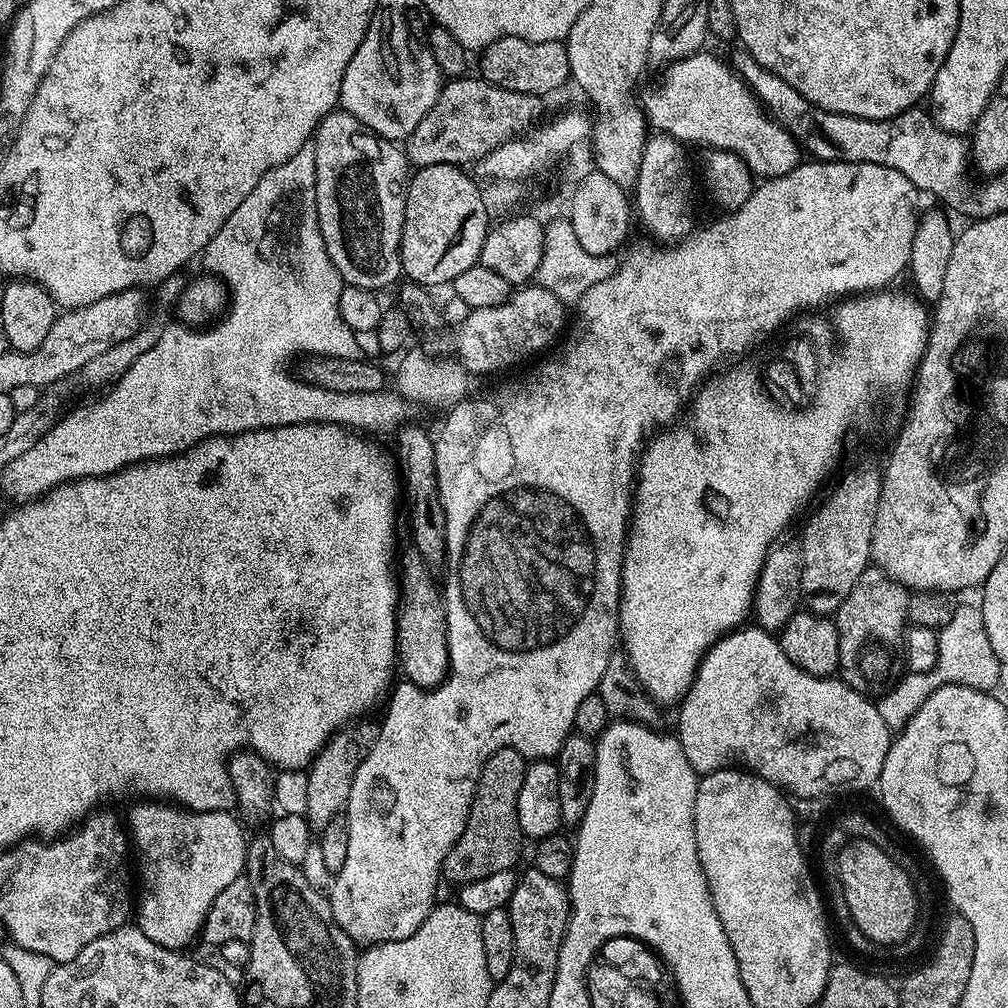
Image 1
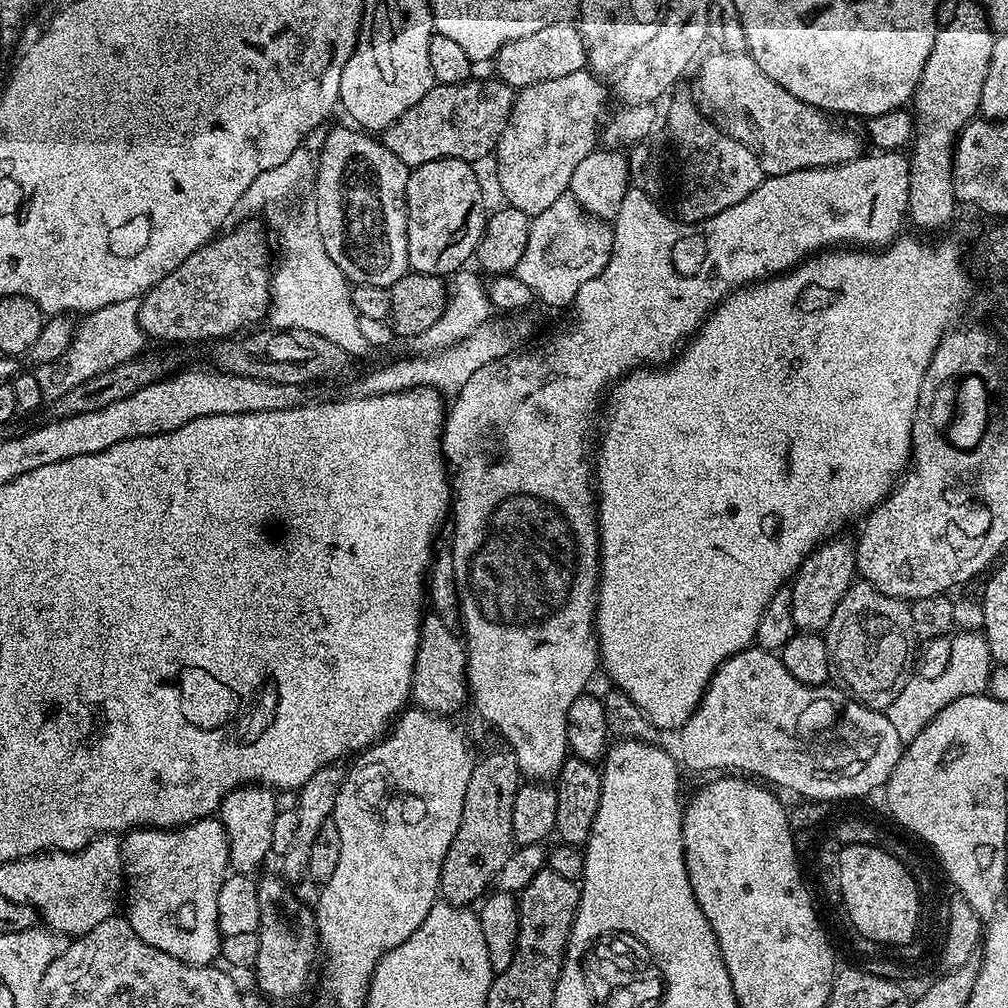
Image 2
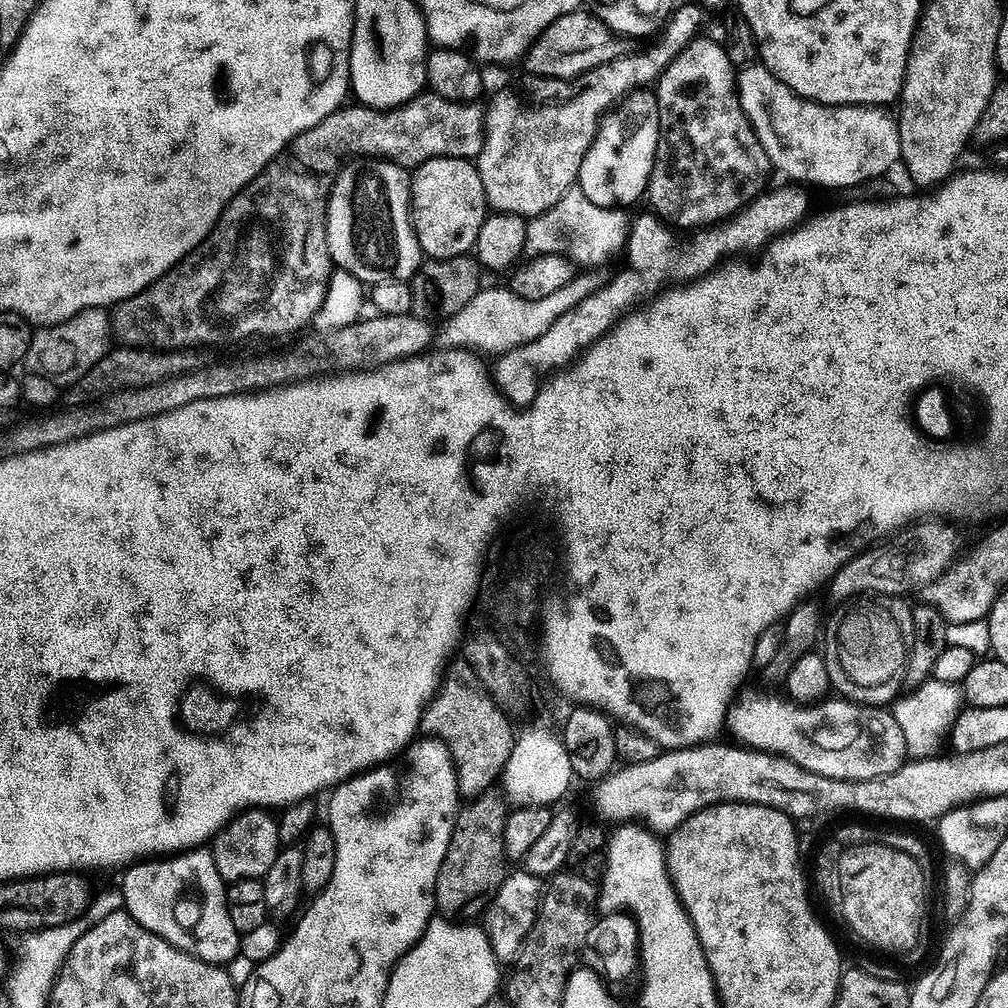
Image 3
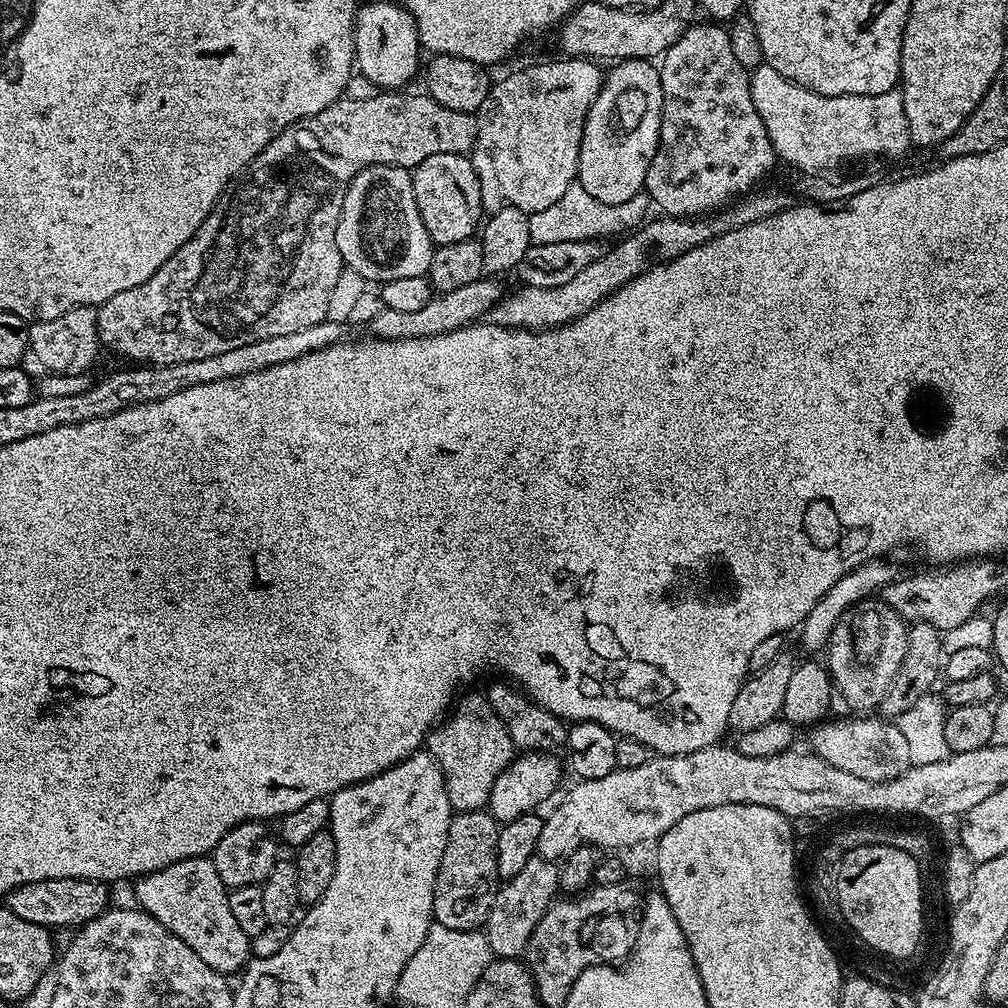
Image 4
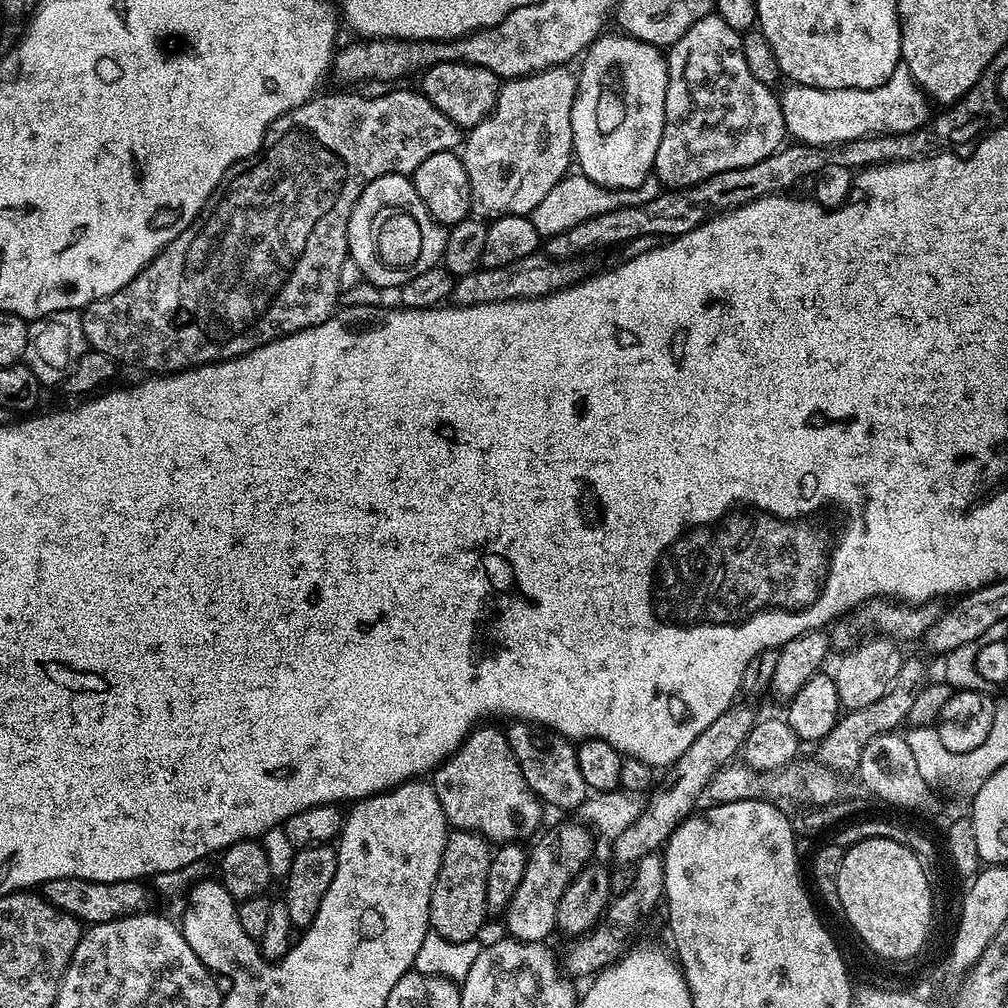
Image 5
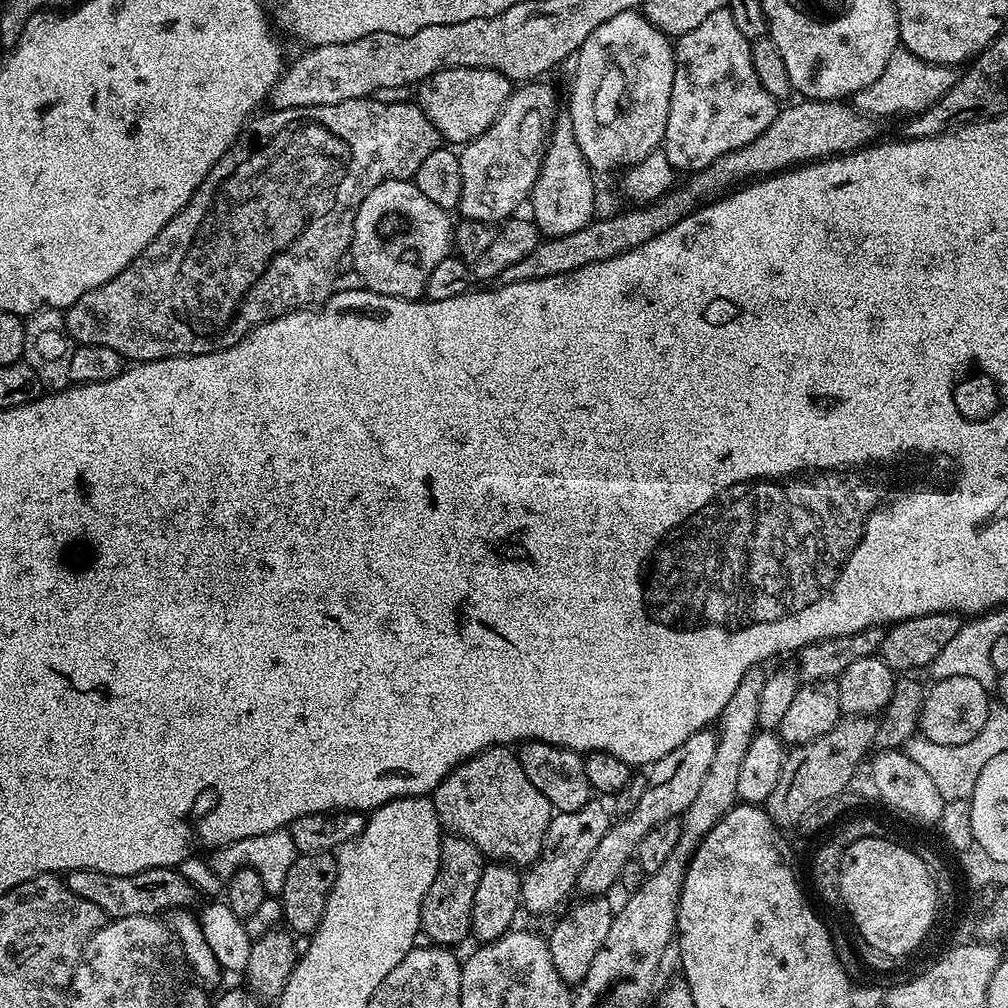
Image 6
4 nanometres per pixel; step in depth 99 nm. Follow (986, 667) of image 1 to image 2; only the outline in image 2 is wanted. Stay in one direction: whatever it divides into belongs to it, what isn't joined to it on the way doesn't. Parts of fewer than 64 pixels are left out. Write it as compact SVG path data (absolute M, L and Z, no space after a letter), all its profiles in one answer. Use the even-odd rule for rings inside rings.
M960 630L960 633L957 631L955 635L951 637L950 662L946 666L946 670L942 670L942 674L938 674L938 678L922 678L921 676L910 678L906 682L902 694L898 694L898 698L894 698L894 702L890 702L886 714L890 718L894 730L897 731L899 740L902 744L913 741L914 738L921 733L921 730L924 729L925 726L943 710L943 708L950 706L950 702L954 702L958 698L978 696L988 692L988 679L992 677L992 670L994 667L992 652L988 648L987 640L984 639L979 631L966 631L970 630Z

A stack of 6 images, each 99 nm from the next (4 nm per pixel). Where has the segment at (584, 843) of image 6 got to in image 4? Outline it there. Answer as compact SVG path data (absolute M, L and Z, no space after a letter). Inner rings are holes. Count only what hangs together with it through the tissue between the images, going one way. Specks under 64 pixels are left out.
M538 854L514 878L503 881L496 890L494 906L490 906L490 914L486 925L488 945L493 957L501 960L515 960L525 955L530 934L534 934L534 926L542 922L542 914L557 899L561 891L560 864L543 860Z

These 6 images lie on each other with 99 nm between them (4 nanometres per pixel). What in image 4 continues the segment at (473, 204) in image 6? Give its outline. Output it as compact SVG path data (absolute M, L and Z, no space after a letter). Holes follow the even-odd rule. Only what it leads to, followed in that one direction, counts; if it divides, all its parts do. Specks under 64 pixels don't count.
M588 58L559 59L532 64L521 72L502 77L497 84L495 81L478 109L478 138L470 159L478 174L485 213L491 214L503 208L517 208L529 214L546 210L546 206L558 202L577 179L584 123L590 106L600 93L602 68Z

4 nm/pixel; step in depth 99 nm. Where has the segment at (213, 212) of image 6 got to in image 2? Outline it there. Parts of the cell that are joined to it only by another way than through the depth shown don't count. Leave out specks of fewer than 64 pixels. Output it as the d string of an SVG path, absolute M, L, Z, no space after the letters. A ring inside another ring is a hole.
M473 78L461 84L433 83L422 102L410 106L398 122L384 129L383 144L410 170L442 158L477 162L483 156L491 157L516 100L516 92L510 85L499 78L491 79ZM239 223L242 225L233 232L225 231L209 240L197 252L190 254L186 262L166 274L162 282L144 293L140 300L138 322L145 337L220 342L235 337L249 326L259 325L256 323L267 317L272 303L273 273L270 264L268 268L264 234L254 223Z

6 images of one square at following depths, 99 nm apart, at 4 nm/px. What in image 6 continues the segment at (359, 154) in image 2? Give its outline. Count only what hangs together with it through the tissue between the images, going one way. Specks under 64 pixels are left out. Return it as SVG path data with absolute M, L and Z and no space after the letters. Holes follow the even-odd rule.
M384 180L358 206L354 226L352 227L352 243L350 260L361 276L363 287L370 292L400 296L404 300L419 300L424 296L424 283L430 278L430 270L442 262L452 251L452 234L454 220L451 220L445 209L434 206L422 190L412 180Z

